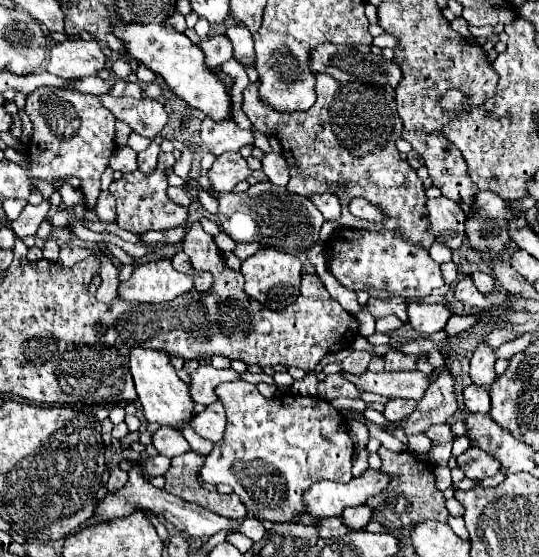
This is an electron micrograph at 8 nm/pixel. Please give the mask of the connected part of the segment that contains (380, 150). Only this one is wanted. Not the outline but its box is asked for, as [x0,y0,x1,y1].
[244,73,434,249]

